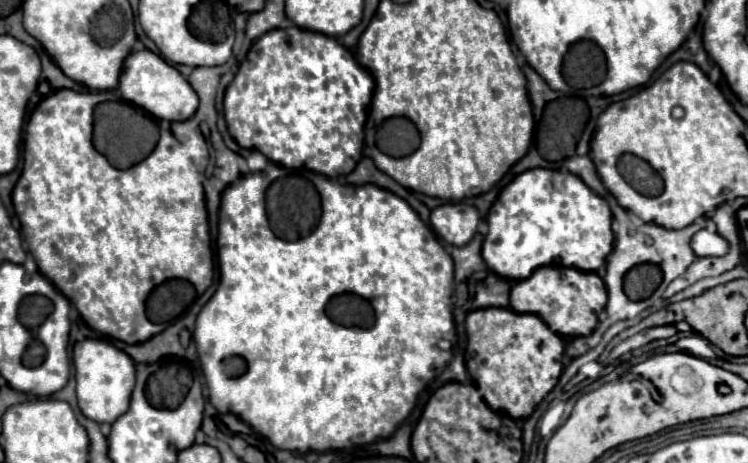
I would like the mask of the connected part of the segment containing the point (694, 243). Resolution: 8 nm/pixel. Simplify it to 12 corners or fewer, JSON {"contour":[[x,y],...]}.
{"contour":[[696,232],[690,246],[696,256],[722,256],[728,242],[716,232]]}

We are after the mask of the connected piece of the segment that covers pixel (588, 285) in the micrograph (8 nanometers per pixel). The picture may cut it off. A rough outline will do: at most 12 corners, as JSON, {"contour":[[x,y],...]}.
{"contour":[[542,266],[510,290],[514,312],[560,336],[590,334],[606,306],[596,272]]}

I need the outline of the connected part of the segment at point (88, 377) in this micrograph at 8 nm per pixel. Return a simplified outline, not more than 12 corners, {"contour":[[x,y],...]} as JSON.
{"contour":[[86,338],[72,348],[82,414],[112,424],[128,410],[132,358]]}

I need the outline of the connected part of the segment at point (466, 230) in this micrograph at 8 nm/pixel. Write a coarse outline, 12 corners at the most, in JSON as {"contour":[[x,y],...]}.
{"contour":[[442,204],[430,214],[436,234],[454,246],[470,242],[478,210]]}

